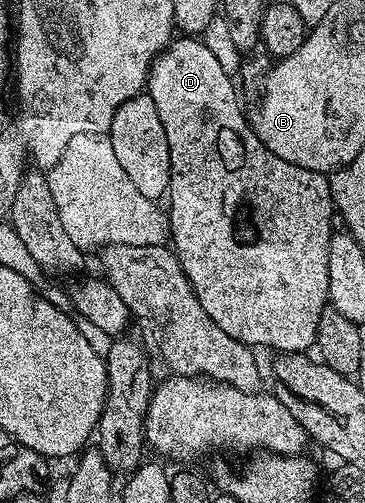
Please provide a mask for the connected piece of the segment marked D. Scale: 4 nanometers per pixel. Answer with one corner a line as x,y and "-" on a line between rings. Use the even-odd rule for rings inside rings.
184,35
173,40
165,51
154,59
153,65
150,66
149,77
147,79
146,93
152,97
152,101
159,110
160,121
163,122
164,133
168,139
168,149
170,151
171,179
168,190
168,235
172,240
173,250
178,256
180,265
200,301
204,305
204,313
224,329
236,341
245,343
251,349
258,347
271,347
274,353
289,353
291,351
309,352
318,341
318,326
320,325
320,313
328,305
328,244
332,228
330,222
336,219
336,208
334,199
330,193
330,180
321,171
312,169
300,169
300,165
292,165
283,158
272,153
271,150
263,144
262,141
254,134
252,126
240,107
233,76
225,73
217,58
204,44
203,40
198,37
-
214,239
226,239
226,247
230,247
230,253
236,259
236,265
244,269
246,273
220,273
214,275

